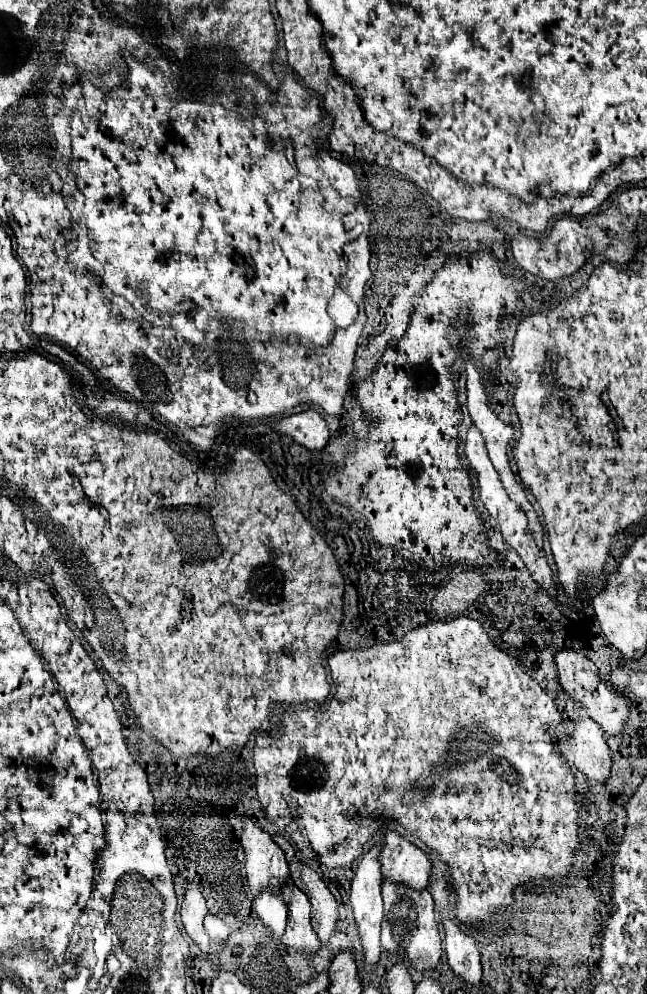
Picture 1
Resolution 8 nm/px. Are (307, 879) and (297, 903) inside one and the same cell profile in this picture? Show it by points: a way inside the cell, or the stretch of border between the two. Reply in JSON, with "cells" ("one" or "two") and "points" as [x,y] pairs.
{"cells":"two","points":[[290,878],[294,880],[294,885],[302,893],[305,893],[306,897],[310,900],[311,920],[321,944]]}

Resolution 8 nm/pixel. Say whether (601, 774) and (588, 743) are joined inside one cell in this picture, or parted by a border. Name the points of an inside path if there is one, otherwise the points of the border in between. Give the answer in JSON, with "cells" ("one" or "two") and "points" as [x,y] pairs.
{"cells":"one","points":[[594,760]]}

